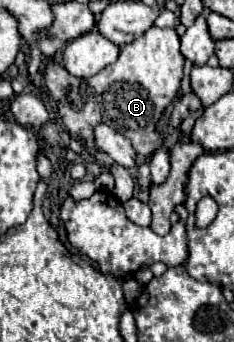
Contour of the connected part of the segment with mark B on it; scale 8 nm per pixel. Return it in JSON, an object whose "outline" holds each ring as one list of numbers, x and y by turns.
{"outline":[[152,26,142,38,126,44,114,62,100,74,90,78,76,78,58,62,50,62,44,72,44,82,50,96,60,104,60,116,70,134,82,138,86,148,102,164,102,152,92,142,92,130,96,124,108,124,122,132,134,146,140,158,150,158,156,148,162,146,164,138,158,138,156,124,164,110,176,100,182,82,184,56,180,52,180,38,174,28]]}

